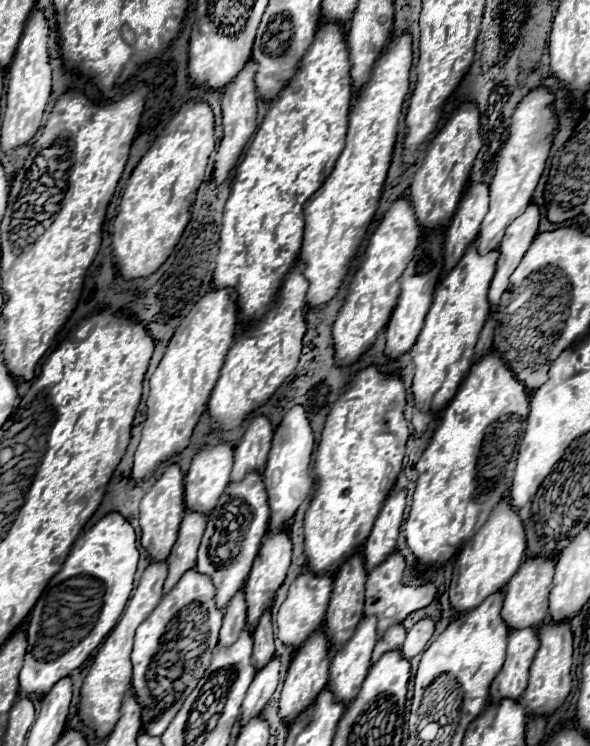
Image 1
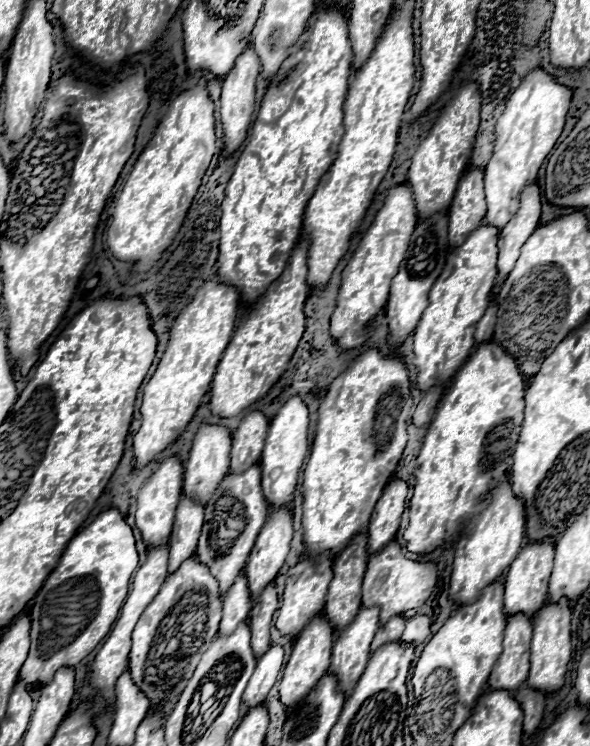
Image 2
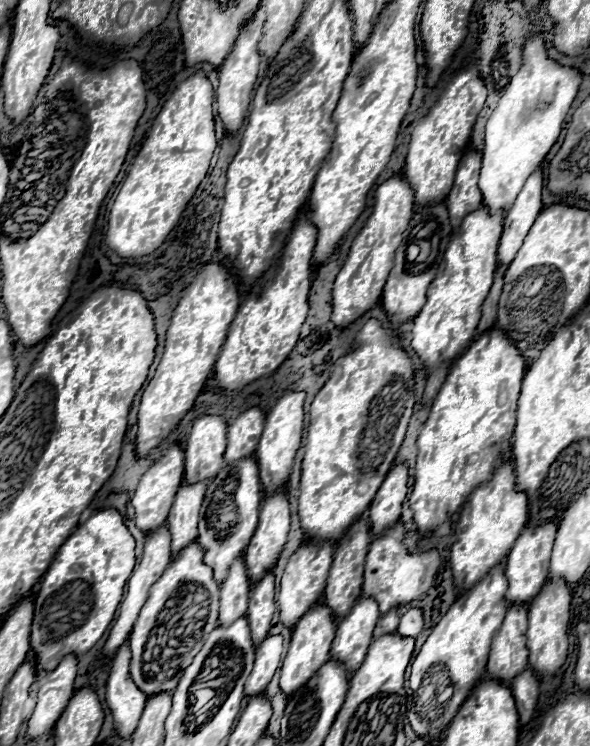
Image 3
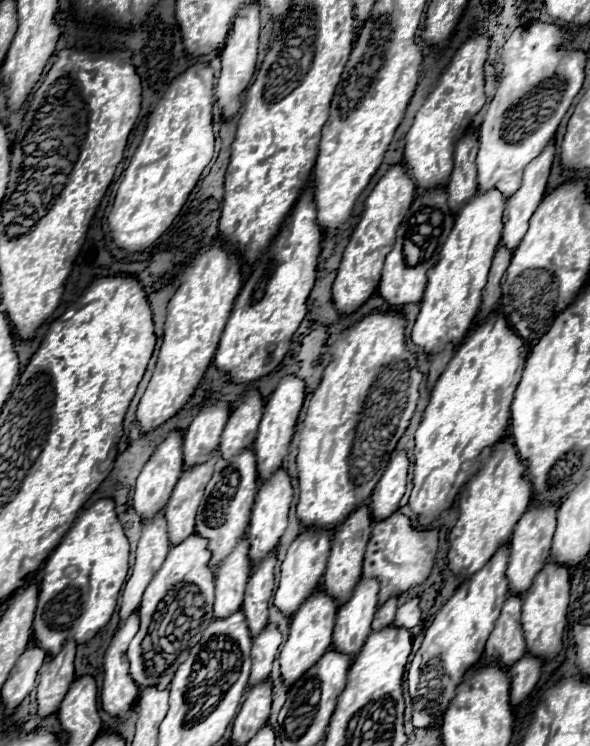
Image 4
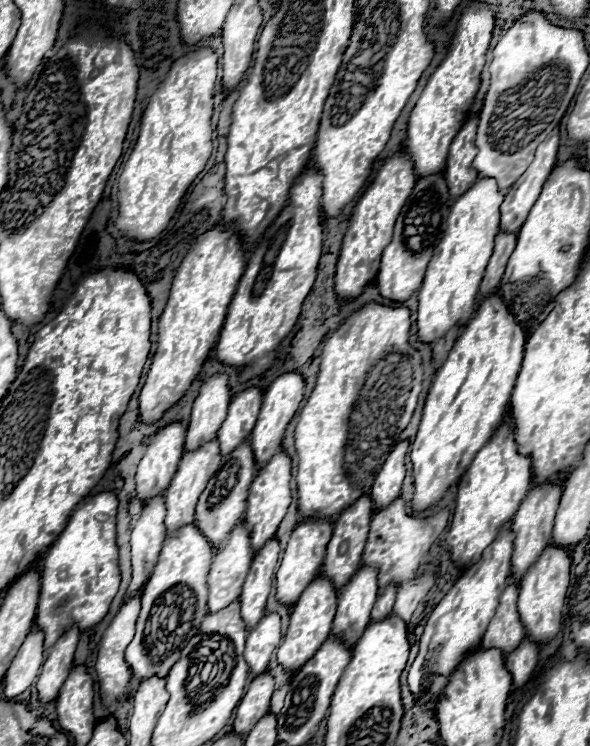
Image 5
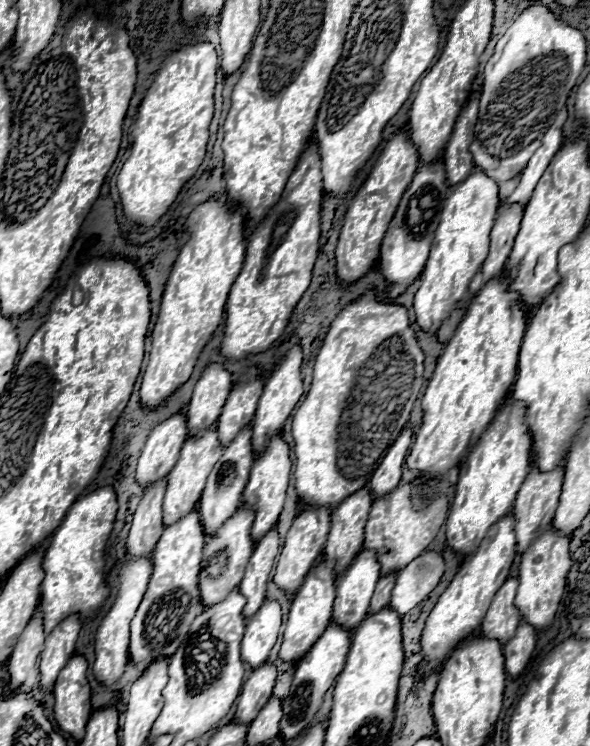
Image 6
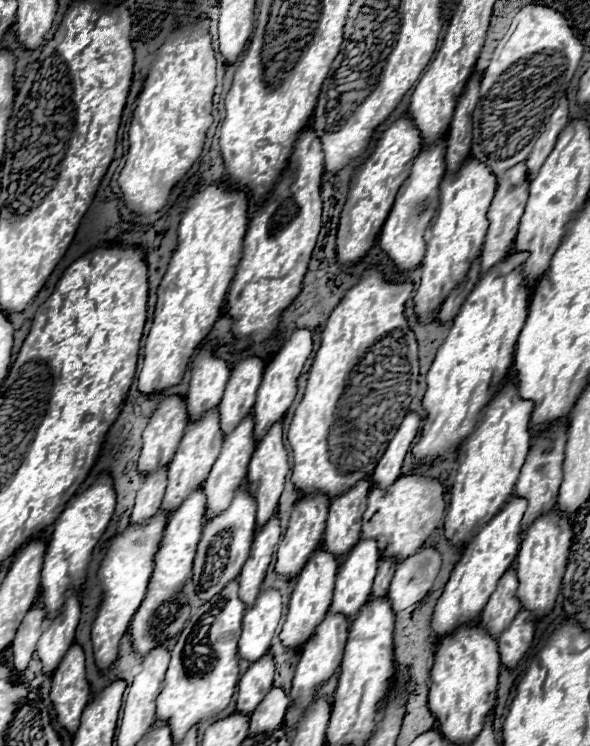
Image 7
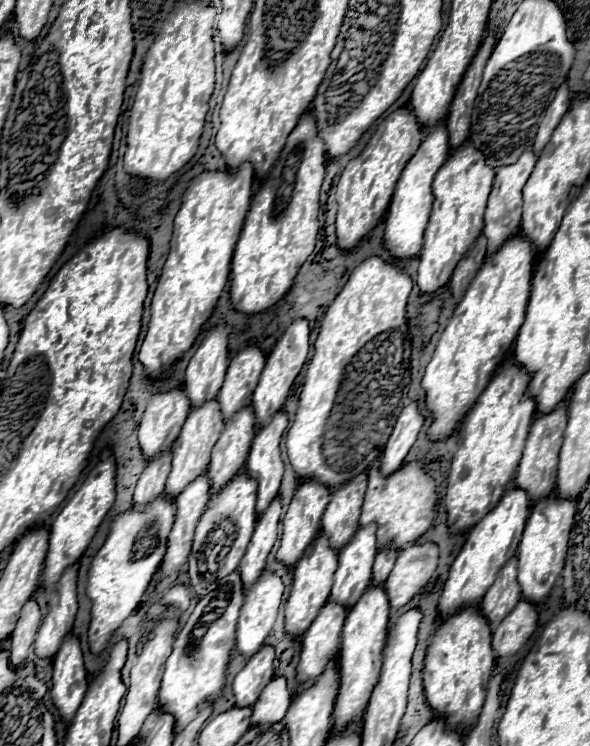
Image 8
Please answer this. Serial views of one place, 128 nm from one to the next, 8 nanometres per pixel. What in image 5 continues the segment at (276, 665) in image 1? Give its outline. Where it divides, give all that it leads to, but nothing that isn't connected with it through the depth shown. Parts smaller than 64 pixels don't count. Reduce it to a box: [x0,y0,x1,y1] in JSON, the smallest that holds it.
[244,612,282,676]

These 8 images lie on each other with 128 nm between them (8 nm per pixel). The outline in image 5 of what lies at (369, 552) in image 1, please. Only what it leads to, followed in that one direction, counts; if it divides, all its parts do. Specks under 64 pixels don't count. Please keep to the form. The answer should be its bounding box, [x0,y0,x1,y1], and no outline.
[370,440,410,508]

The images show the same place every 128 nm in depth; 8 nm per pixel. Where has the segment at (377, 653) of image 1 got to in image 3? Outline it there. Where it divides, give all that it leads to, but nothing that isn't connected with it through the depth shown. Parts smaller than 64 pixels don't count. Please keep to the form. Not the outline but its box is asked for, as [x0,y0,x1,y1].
[374,608,398,638]

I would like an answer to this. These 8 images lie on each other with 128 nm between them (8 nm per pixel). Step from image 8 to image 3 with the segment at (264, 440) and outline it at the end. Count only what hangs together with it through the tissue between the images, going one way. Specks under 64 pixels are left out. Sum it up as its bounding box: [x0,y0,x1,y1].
[244,488,290,582]

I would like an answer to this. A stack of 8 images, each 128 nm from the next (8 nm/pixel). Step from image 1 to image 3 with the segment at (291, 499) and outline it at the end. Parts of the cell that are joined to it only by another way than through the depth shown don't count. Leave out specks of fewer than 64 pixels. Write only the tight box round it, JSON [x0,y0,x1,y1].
[256,390,304,494]

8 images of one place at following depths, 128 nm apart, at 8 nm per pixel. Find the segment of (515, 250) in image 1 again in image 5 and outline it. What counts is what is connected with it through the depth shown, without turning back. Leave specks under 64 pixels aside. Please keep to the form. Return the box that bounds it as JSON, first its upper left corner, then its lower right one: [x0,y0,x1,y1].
[500,128,560,232]

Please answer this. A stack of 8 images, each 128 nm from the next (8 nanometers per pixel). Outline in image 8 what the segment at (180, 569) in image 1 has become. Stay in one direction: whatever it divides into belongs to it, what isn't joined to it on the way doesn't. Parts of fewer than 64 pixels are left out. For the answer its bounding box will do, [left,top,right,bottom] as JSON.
[166,400,224,500]

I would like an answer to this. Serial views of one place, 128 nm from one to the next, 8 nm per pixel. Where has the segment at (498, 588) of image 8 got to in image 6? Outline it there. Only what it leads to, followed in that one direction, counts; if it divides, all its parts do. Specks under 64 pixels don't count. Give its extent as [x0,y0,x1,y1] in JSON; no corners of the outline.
[482,578,520,642]

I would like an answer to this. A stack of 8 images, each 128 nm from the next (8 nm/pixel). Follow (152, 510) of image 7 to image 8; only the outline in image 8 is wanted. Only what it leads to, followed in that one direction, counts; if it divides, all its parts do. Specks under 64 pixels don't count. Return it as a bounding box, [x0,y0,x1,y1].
[134,450,170,506]

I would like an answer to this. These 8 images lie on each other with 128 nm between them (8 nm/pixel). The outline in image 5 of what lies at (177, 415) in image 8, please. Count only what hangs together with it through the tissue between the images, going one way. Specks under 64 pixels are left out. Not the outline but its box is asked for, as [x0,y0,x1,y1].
[136,422,186,502]

